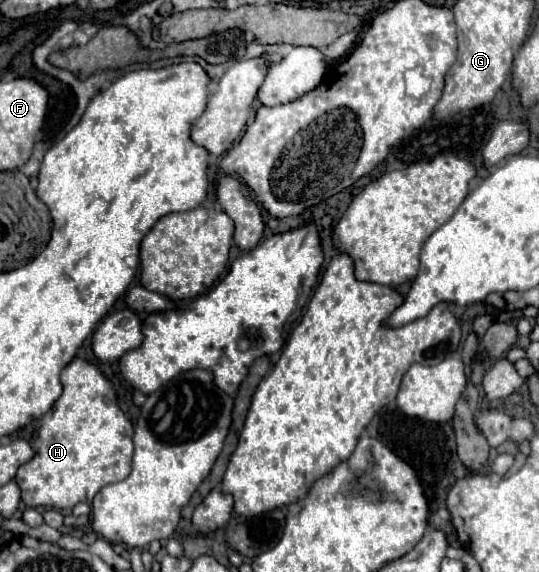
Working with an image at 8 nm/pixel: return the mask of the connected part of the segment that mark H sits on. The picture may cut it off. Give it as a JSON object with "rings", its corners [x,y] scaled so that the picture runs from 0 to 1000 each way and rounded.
{"rings":[[[135,628],[113,649],[117,687],[95,712],[95,719],[69,736],[65,771],[58,771],[65,785],[65,799],[35,816],[32,848],[39,855],[39,876],[50,886],[102,886],[102,890],[135,890],[143,879],[169,879],[176,862],[202,848],[228,841],[243,827],[243,799],[247,799],[247,743],[217,712],[217,691],[210,673],[191,659],[191,652],[161,635],[158,628]]]}

